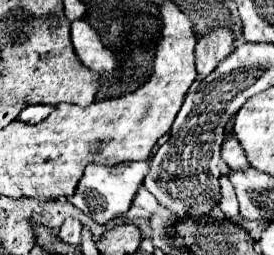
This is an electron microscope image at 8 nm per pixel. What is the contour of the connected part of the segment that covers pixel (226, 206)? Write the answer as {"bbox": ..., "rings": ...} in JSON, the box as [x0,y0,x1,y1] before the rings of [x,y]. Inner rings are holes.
{"bbox":[219,175,239,219],"rings":[[[221,175],[221,203],[219,203],[219,207],[227,219],[233,219],[239,215],[239,203],[237,203],[233,185],[229,183],[227,175]]]}

